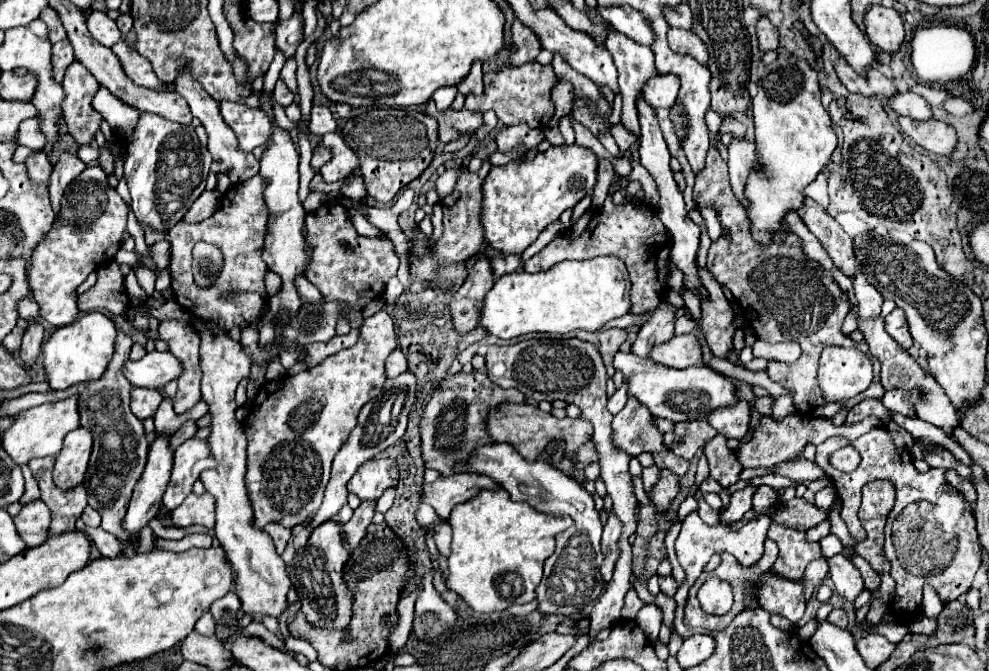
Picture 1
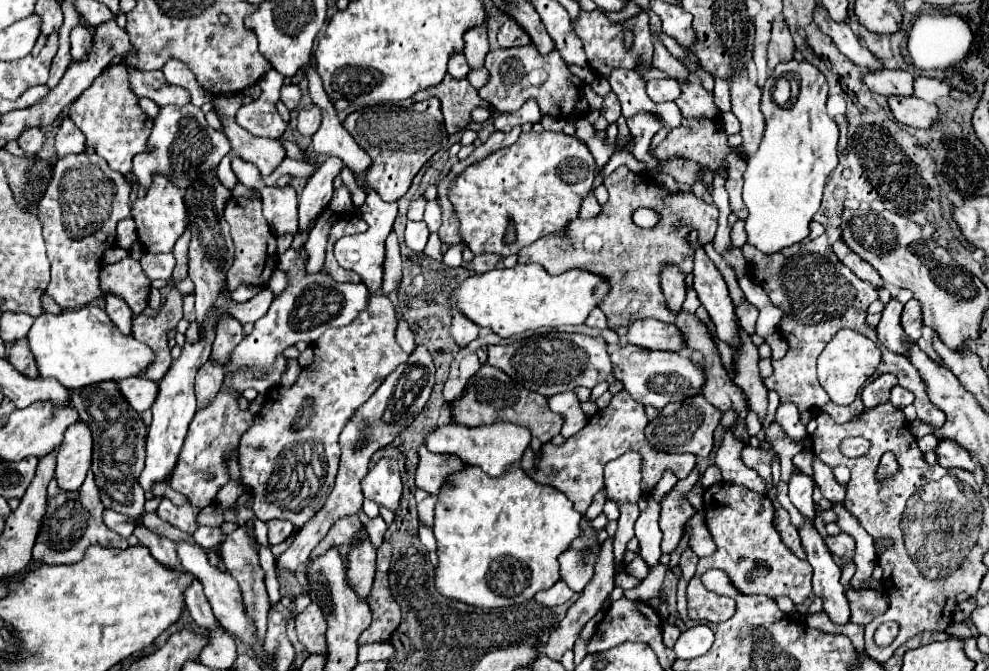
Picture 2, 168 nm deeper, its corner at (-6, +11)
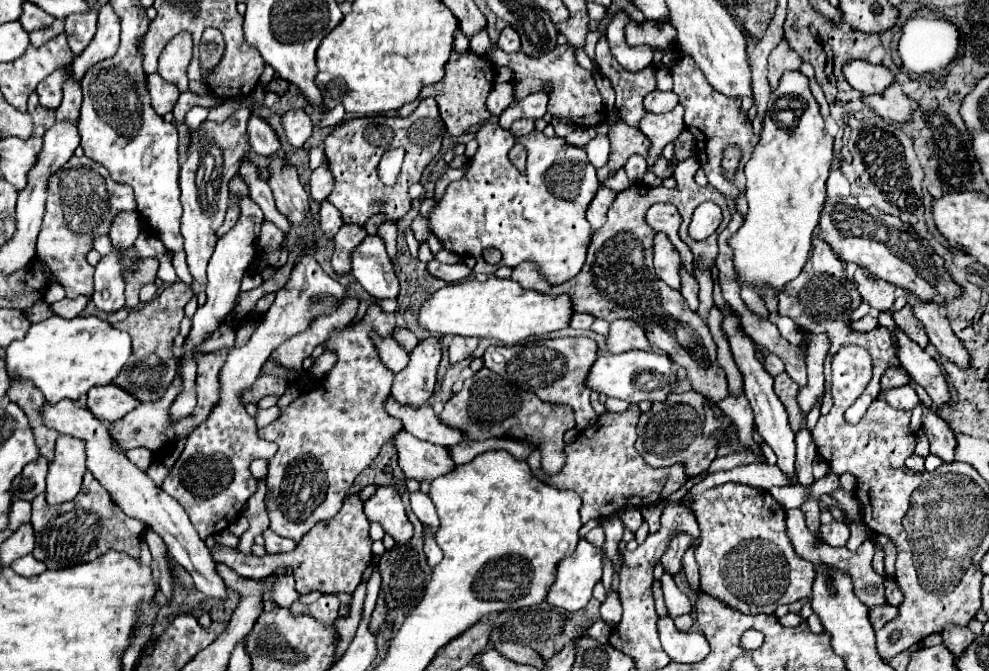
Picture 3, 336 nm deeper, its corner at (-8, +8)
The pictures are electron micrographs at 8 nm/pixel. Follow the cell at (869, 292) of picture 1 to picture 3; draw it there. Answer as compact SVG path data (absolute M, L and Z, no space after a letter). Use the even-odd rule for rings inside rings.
M896 328L894 332L896 332L896 340L898 340L900 364L928 392L934 406L940 408L942 404L946 404L950 400L948 384L946 384L942 370L938 368L934 358L930 354L926 354L926 350L920 348L916 342L912 342L904 332L900 332L900 328Z

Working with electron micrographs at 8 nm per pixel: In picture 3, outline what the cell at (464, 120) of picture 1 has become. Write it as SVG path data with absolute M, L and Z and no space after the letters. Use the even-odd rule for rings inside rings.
M452 52L450 60L446 64L444 80L440 80L438 84L426 86L414 102L405 104L398 110L398 115L400 117L409 116L417 108L421 100L432 96L438 102L440 116L442 116L442 120L446 124L448 134L450 136L462 136L468 128L472 128L472 126L476 126L480 122L486 122L490 118L490 112L486 110L486 98L488 98L488 92L490 92L492 82L494 82L494 72L496 70L494 70L492 62L486 60L486 58L480 58L480 56L472 54L472 52L466 52L466 54Z

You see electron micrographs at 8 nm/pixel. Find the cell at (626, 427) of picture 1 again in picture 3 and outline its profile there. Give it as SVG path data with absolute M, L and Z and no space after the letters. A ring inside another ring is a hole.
M630 404L626 412L618 412L618 414L606 412L604 416L598 418L600 420L598 424L582 430L578 438L566 446L568 460L556 476L540 474L538 450L534 450L528 456L530 470L538 480L550 482L550 486L558 490L574 490L578 496L582 496L582 508L580 508L582 522L588 522L590 518L612 516L628 506L642 508L668 498L688 482L688 476L684 476L684 464L674 464L668 468L650 468L644 462L640 452L634 448L640 414L642 412L636 404Z

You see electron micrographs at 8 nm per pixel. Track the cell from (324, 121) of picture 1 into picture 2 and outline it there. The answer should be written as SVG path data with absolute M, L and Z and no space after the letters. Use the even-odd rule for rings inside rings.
M304 105L298 113L298 133L312 137L318 131L320 121L322 121L322 115L318 113L318 107L316 105Z

